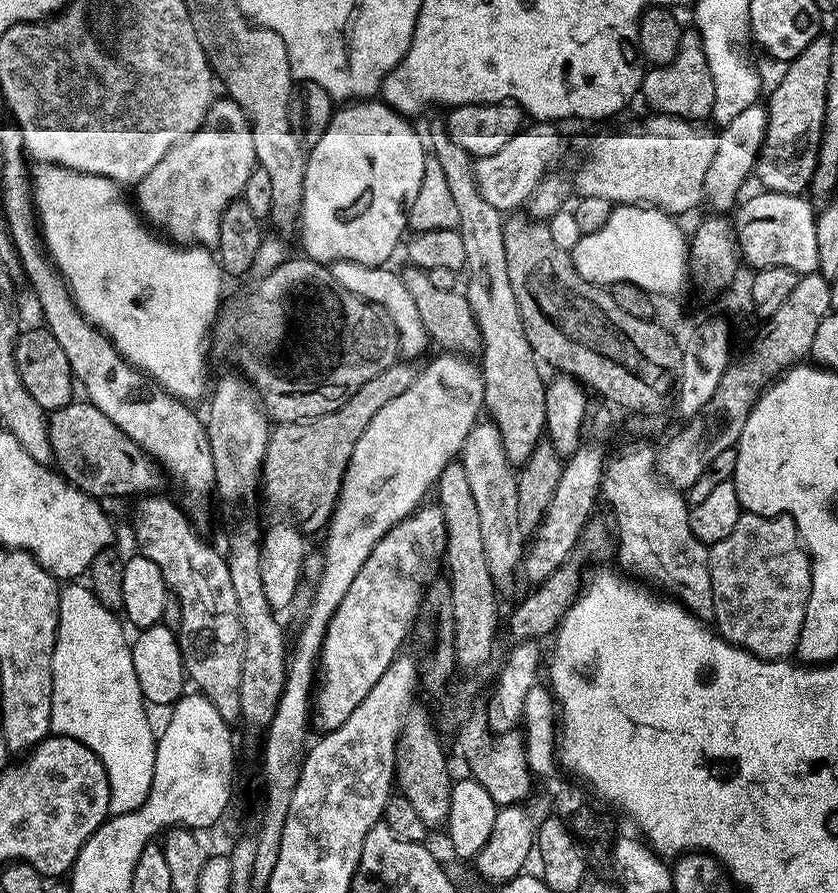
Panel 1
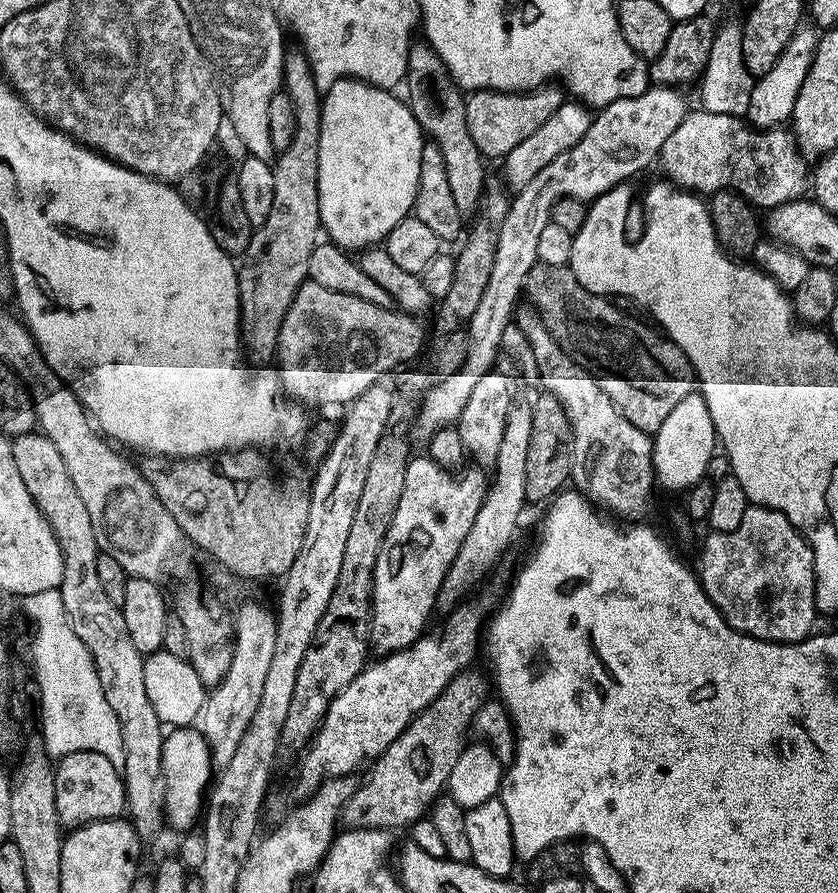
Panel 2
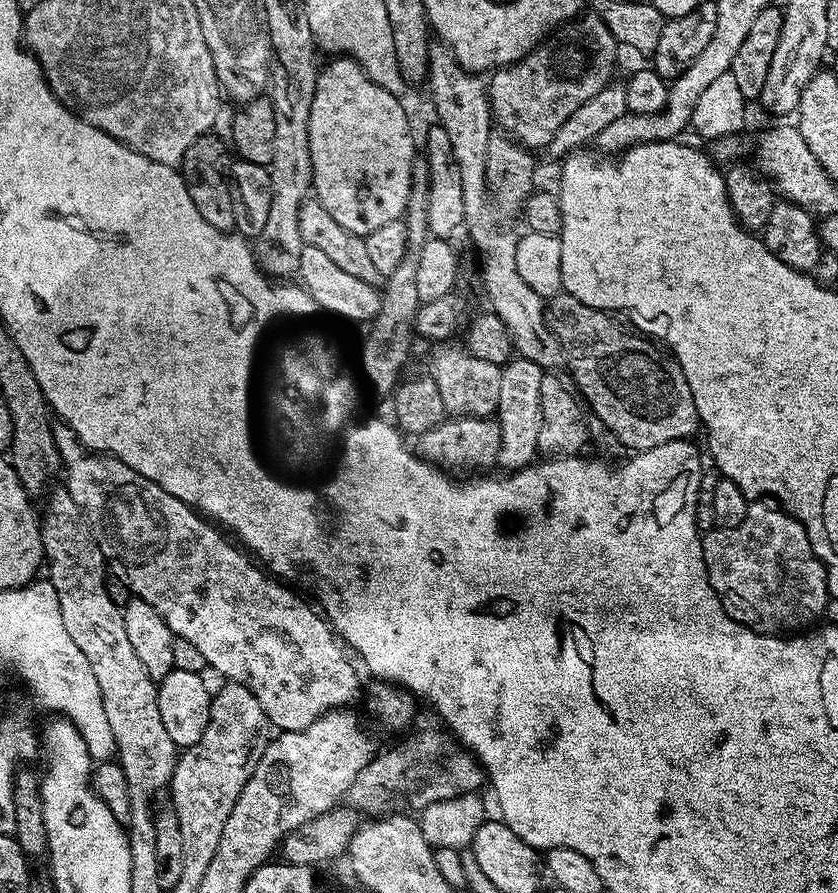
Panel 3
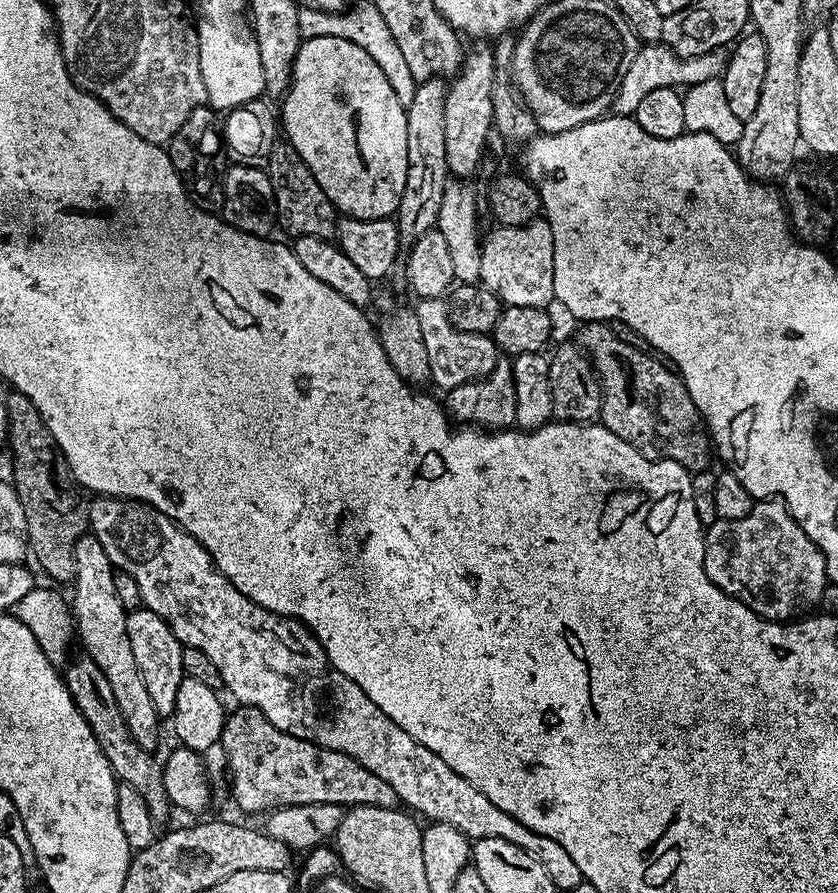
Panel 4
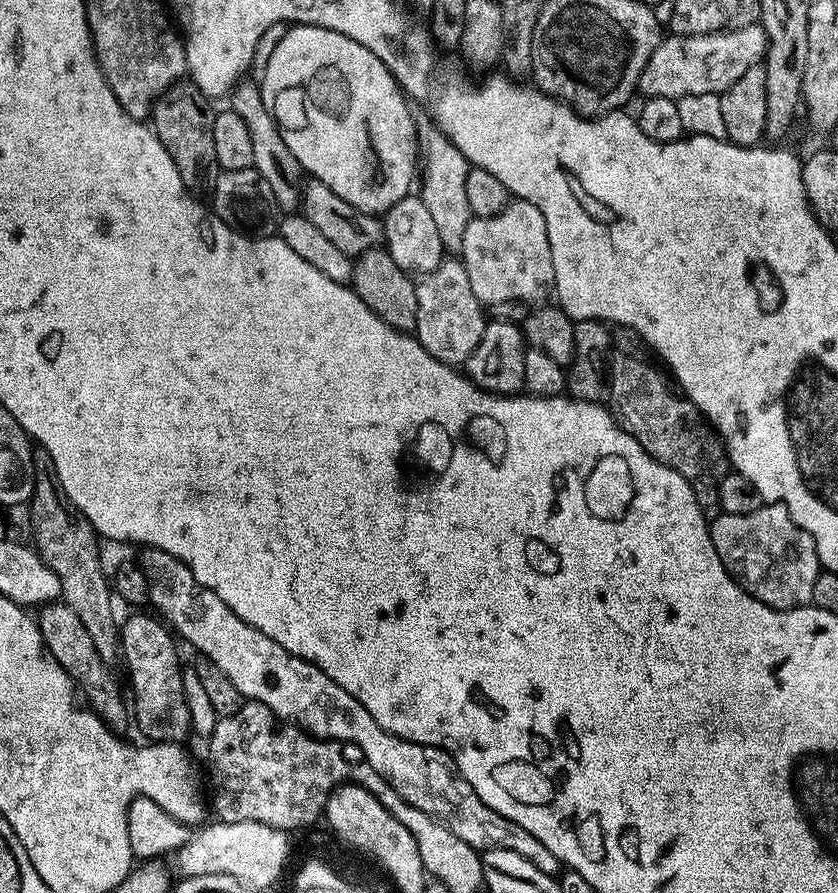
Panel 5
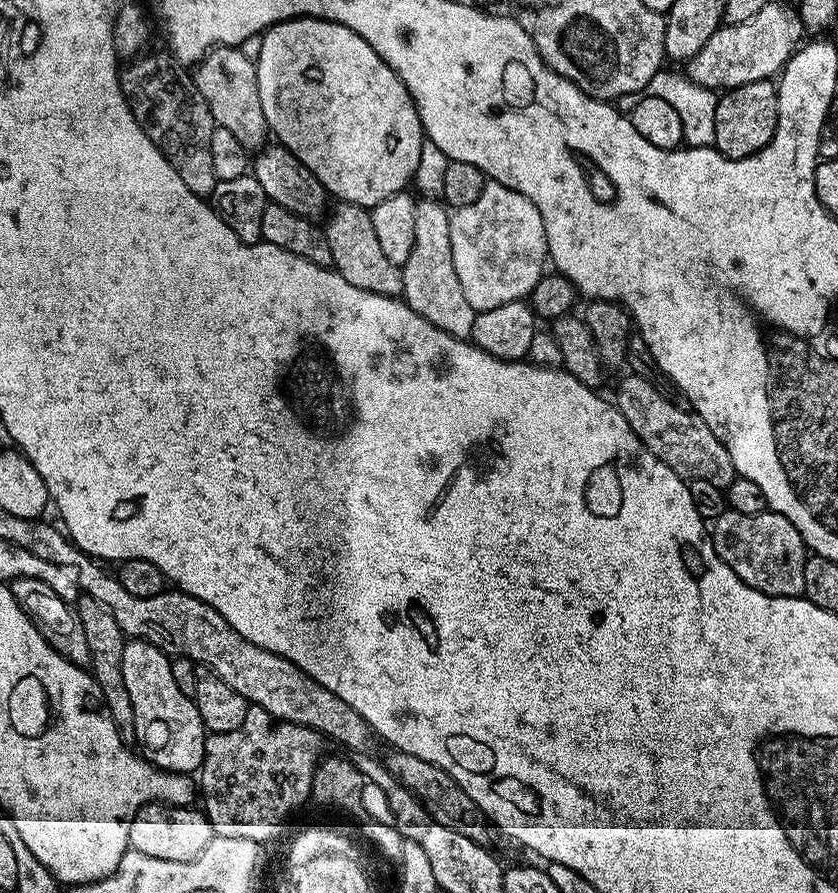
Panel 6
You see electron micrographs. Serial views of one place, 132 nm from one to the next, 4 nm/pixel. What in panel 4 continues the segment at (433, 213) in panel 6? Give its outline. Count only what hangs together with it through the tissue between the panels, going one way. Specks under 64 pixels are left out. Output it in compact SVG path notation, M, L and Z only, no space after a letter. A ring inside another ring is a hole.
M443 299L420 300L415 310L422 329L422 339L426 342L426 354L430 358L433 385L447 390L480 380L492 373L498 359L498 349L491 335L470 334L455 328L448 317L448 305Z

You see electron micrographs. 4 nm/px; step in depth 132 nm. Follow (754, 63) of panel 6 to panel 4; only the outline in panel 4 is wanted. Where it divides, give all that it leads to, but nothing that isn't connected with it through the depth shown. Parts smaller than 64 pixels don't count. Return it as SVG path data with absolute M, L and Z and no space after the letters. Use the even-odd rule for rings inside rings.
M662 43L644 44L638 50L634 62L630 62L630 70L618 90L611 111L617 116L635 117L638 105L642 103L642 98L646 98L646 94L651 94L654 90L662 90L663 88L687 90L698 82L721 79L728 66L729 57L727 51L721 50L702 54L698 58L686 59L674 54Z

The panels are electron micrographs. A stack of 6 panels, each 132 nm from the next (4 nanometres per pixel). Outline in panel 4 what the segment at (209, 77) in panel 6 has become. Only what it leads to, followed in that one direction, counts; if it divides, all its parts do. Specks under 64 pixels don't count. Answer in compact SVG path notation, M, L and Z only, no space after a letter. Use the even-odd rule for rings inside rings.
M277 142L272 147L272 153L266 165L270 182L274 186L274 202L276 203L276 218L279 227L285 228L292 238L309 236L332 240L336 234L338 213L336 207L326 198L322 186L318 186L318 178L302 162L299 154L287 142Z

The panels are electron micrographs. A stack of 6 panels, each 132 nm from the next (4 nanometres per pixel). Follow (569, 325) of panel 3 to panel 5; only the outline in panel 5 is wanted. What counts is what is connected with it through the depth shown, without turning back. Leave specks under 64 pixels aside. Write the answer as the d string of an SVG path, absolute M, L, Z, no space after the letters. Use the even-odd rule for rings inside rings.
M621 355L615 357L614 363L611 365L613 379L611 411L624 431L629 432L642 446L642 450L646 450L646 454L650 454L650 458L654 458L662 466L682 474L689 482L701 478L713 482L719 480L730 468L723 440L720 439L716 429L705 420L696 405L683 395L675 396L668 389L667 382L651 368L652 366L647 360Z

